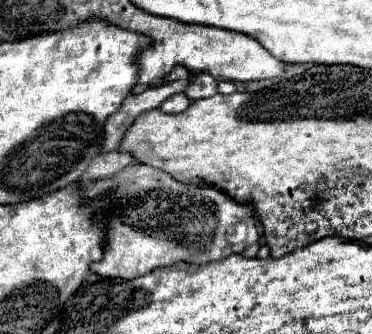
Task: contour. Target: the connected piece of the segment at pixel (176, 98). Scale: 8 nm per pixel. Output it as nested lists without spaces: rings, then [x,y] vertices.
[[[180,93],[180,95],[172,95],[168,101],[164,101],[160,105],[160,111],[164,111],[164,113],[182,113],[188,105],[190,105],[190,99],[184,93]]]

